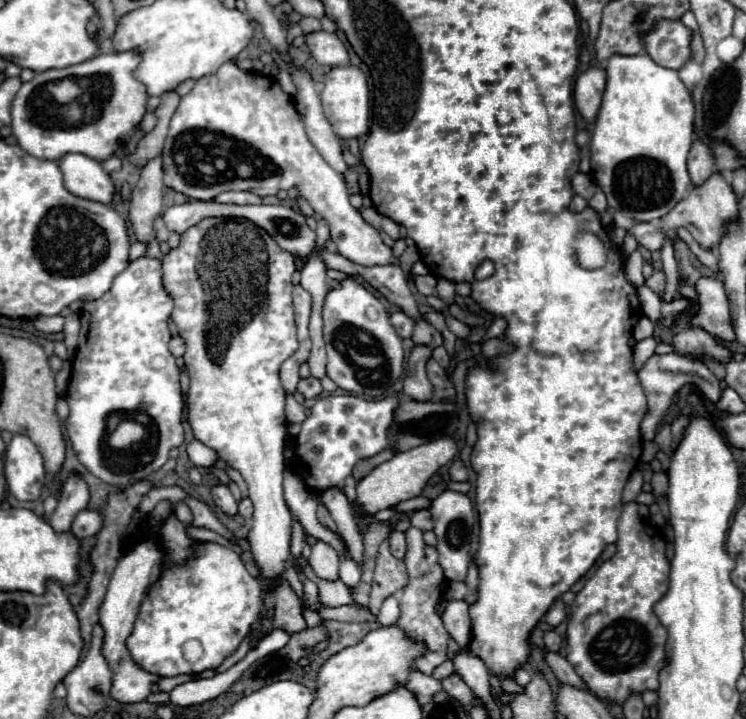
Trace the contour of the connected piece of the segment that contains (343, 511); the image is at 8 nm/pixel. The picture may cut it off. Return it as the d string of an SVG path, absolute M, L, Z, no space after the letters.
M328 489L320 495L320 503L330 511L332 519L336 521L338 525L338 533L342 535L344 543L348 545L350 549L350 557L362 565L362 557L364 557L364 541L362 541L362 535L356 527L356 521L354 521L354 515L350 511L350 503L346 499L346 495L338 489Z

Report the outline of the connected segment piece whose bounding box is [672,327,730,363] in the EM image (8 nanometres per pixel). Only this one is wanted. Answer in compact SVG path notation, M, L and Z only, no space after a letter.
M686 327L678 335L674 335L672 347L680 355L710 355L718 361L728 363L730 361L730 351L724 349L710 333L698 329L698 327Z

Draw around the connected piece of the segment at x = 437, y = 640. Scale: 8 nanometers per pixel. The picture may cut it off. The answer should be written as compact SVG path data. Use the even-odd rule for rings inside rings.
M408 527L406 531L406 541L408 541L408 551L406 551L406 567L408 567L408 585L404 587L404 595L400 599L400 619L398 627L406 631L406 635L414 641L424 641L428 645L428 653L416 661L416 669L422 671L424 675L432 675L432 671L446 661L446 649L448 649L448 631L444 629L444 623L440 615L436 613L436 603L442 597L442 591L438 591L438 583L442 583L442 567L438 567L438 551L434 547L428 547L422 539L422 531L416 527Z

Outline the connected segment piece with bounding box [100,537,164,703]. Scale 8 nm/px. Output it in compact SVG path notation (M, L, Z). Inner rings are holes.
M148 537L146 541L134 545L128 553L124 553L116 565L116 571L110 579L108 593L104 597L104 603L100 607L100 625L104 629L104 643L102 643L102 655L110 665L112 671L112 687L110 697L118 703L140 703L150 695L152 683L158 683L158 675L142 671L134 661L130 659L130 653L126 651L126 635L130 635L134 619L138 615L140 601L146 597L146 591L150 585L160 577L164 563L164 553L154 537Z

